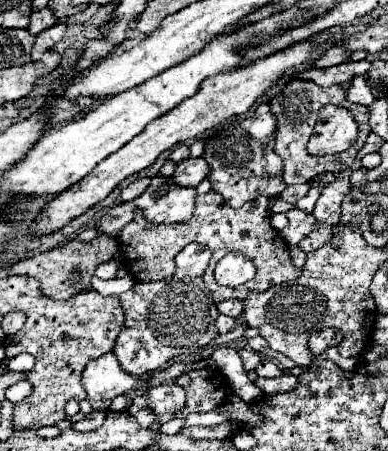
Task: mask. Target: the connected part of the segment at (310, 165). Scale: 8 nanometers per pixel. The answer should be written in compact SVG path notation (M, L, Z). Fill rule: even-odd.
M293 79L289 81L279 95L275 95L271 101L271 111L277 119L277 129L275 129L275 153L283 159L283 183L287 185L295 185L295 183L307 183L309 179L317 177L319 173L323 171L333 171L333 173L341 173L345 169L351 167L355 155L359 153L359 149L365 145L365 139L367 135L371 133L371 127L369 127L369 111L367 107L363 105L353 105L345 99L345 91L339 87L339 85L331 85L331 87L319 87L317 83L313 81L301 81L301 79ZM327 103L333 103L333 105L341 105L341 107L347 107L353 111L357 123L359 123L359 139L355 145L351 145L347 151L343 153L337 153L337 155L323 155L323 157L317 157L317 155L309 155L307 153L307 141L311 137L311 131L313 131L313 125L315 125L315 117L319 113L319 109Z

